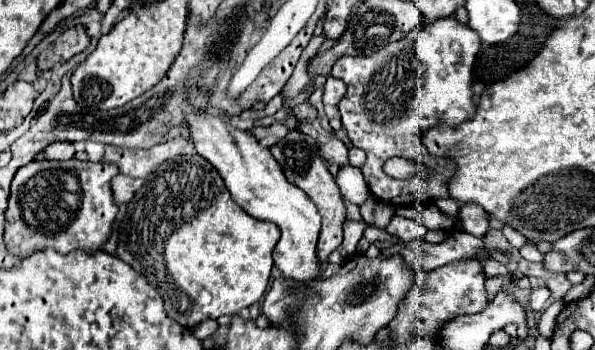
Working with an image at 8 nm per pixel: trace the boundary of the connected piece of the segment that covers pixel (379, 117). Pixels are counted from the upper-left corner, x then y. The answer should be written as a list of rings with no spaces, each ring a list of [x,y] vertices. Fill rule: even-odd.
[[[451,16],[451,18],[443,18],[439,22],[419,26],[419,30],[413,30],[411,34],[407,34],[405,40],[391,42],[391,46],[379,50],[379,54],[339,58],[339,62],[335,62],[331,76],[341,78],[347,84],[347,92],[341,98],[341,102],[337,104],[341,110],[341,122],[343,122],[343,128],[347,130],[349,140],[353,142],[353,146],[365,150],[365,154],[367,154],[367,160],[361,166],[361,172],[365,176],[369,190],[379,200],[393,204],[393,206],[409,206],[409,200],[413,198],[413,194],[419,194],[419,192],[423,192],[423,204],[427,204],[429,200],[437,200],[437,198],[449,198],[447,184],[449,184],[451,176],[455,174],[455,162],[447,156],[429,154],[429,150],[421,142],[421,132],[429,130],[437,124],[459,126],[475,116],[477,106],[473,102],[471,82],[473,82],[473,64],[475,64],[479,50],[481,50],[481,38],[469,26],[457,22],[455,16]],[[393,156],[411,158],[425,168],[439,166],[439,168],[435,168],[437,176],[431,180],[427,180],[423,176],[415,176],[409,180],[395,180],[383,172],[383,164]]]

